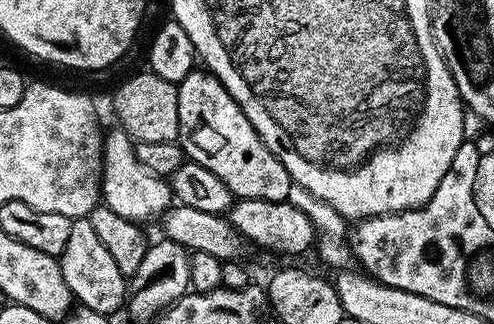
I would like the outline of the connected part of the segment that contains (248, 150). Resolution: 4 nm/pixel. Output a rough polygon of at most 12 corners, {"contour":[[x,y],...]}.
{"contour":[[203,67],[178,82],[178,144],[233,198],[292,176]]}

